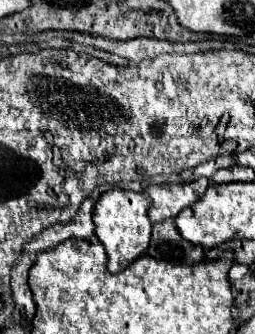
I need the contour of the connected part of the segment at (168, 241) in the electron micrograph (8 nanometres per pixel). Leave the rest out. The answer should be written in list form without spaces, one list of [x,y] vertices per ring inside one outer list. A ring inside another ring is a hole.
[[[172,220],[154,224],[148,254],[174,264],[198,264],[204,260],[204,248],[186,242]]]

